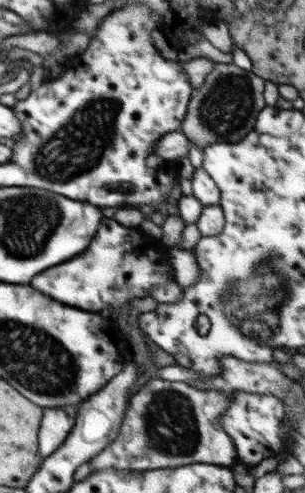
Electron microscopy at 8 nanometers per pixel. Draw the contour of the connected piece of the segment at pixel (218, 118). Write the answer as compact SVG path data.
M217 63L203 85L194 88L182 123L182 132L200 149L212 143L237 143L252 129L258 113L266 106L265 80L235 64Z

